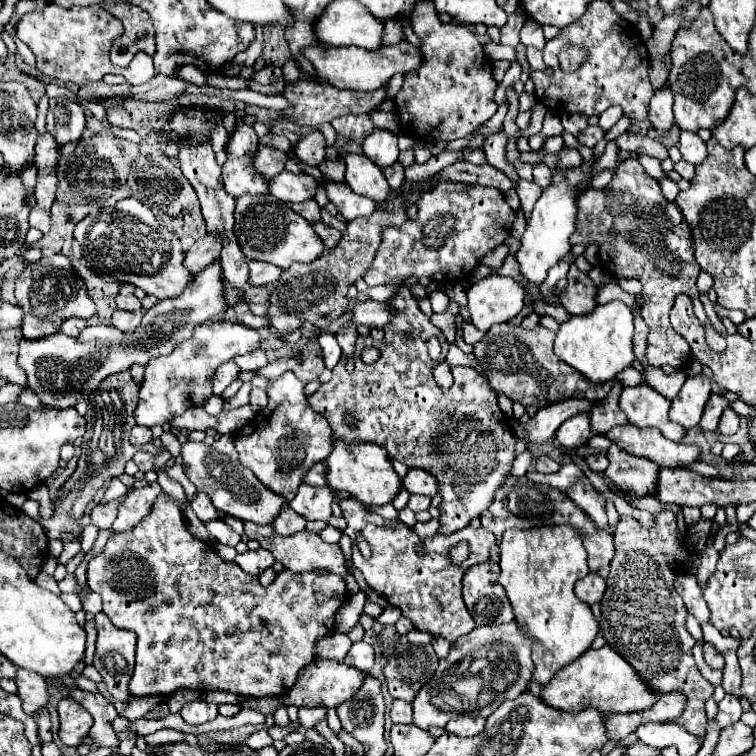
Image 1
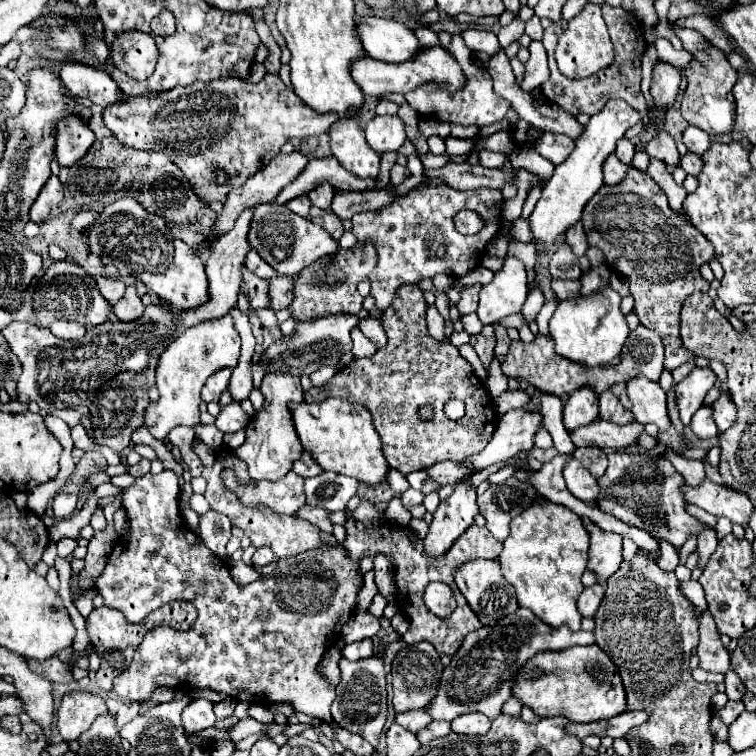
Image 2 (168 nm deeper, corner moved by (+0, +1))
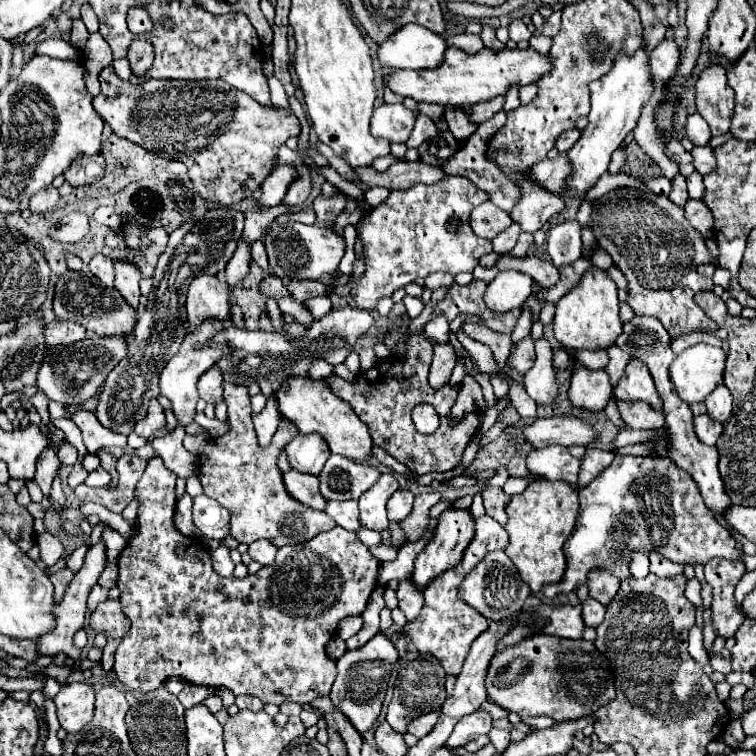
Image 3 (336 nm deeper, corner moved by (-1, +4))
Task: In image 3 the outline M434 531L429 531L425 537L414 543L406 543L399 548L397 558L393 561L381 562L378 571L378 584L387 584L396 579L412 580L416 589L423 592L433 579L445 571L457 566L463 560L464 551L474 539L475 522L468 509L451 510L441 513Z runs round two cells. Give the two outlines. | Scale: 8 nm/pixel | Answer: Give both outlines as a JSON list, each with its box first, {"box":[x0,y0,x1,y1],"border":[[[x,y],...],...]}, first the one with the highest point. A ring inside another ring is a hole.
[{"box":[412,509,475,592],"border":[[[448,509],[438,517],[434,528],[433,540],[424,547],[423,552],[416,556],[414,570],[412,571],[412,582],[419,592],[423,592],[433,579],[445,573],[445,571],[457,566],[463,560],[464,551],[474,539],[475,522],[468,509]]]},{"box":[378,531,434,584],"border":[[[429,531],[425,537],[414,543],[406,543],[399,548],[397,558],[393,561],[381,562],[378,571],[378,584],[387,584],[396,579],[401,582],[404,579],[412,580],[414,561],[424,547],[433,540],[434,531]]]}]

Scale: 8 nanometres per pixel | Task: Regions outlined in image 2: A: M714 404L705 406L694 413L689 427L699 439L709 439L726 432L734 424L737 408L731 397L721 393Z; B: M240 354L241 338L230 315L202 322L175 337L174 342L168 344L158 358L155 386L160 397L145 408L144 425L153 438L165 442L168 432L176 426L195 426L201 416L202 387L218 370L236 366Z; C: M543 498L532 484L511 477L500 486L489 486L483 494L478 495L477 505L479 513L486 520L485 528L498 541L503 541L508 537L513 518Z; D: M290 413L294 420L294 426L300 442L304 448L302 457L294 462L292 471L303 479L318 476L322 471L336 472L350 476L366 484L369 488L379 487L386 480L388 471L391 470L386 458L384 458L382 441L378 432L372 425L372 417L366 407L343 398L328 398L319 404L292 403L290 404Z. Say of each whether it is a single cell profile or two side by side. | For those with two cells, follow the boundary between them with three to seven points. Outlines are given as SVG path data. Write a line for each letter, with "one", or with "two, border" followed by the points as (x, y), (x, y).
A: two, border (712, 405), (713, 420), (719, 432)
B: one
C: one
D: two, border (304, 451), (313, 460), (323, 470)

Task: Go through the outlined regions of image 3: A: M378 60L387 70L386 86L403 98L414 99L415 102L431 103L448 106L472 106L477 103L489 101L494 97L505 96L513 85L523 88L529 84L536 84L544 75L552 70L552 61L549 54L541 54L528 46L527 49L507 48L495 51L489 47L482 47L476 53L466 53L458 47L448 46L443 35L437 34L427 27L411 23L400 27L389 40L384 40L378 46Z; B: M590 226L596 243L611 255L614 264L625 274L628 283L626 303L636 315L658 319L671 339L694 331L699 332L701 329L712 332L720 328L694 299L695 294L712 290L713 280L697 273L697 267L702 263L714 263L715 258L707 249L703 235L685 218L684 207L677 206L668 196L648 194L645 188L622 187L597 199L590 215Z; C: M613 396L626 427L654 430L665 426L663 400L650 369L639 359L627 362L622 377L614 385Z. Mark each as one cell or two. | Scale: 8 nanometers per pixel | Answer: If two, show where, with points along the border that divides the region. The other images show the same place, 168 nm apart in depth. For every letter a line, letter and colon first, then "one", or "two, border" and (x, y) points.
A: two, border (448, 46), (442, 63), (434, 69), (392, 69), (388, 71)
B: one
C: two, border (616, 400), (640, 399), (648, 402), (656, 409), (661, 408)

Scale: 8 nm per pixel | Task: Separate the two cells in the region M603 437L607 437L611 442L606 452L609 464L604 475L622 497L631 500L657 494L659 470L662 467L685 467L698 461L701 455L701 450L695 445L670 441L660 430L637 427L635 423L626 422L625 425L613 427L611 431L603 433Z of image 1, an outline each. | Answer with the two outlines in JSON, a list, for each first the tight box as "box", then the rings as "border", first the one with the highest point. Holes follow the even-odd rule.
[{"box":[603,422,701,468],"border":[[[626,422],[625,425],[613,427],[611,431],[603,433],[603,437],[629,455],[654,460],[660,468],[685,467],[698,461],[701,455],[701,450],[695,445],[670,441],[660,430],[637,427],[635,423]]]},{"box":[604,444,660,500],"border":[[[611,444],[606,452],[609,464],[604,475],[622,497],[635,500],[657,494],[660,465],[646,457],[629,455]]]}]

